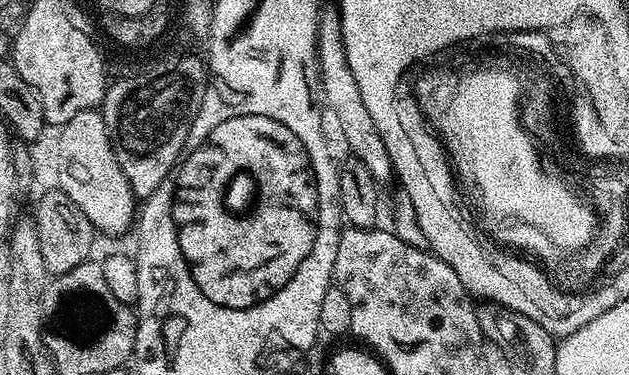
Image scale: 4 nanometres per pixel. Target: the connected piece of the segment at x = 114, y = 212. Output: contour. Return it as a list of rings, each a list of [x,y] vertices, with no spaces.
[[[90,110],[75,114],[71,122],[60,125],[58,132],[61,133],[57,136],[57,146],[55,142],[55,180],[61,183],[58,184],[60,191],[65,192],[67,198],[71,198],[71,202],[75,202],[79,210],[83,210],[83,214],[87,214],[87,218],[98,233],[106,232],[109,236],[121,236],[128,228],[130,231],[134,227],[135,213],[138,211],[139,204],[127,178],[123,178],[123,170],[119,170],[113,143],[100,111]]]

